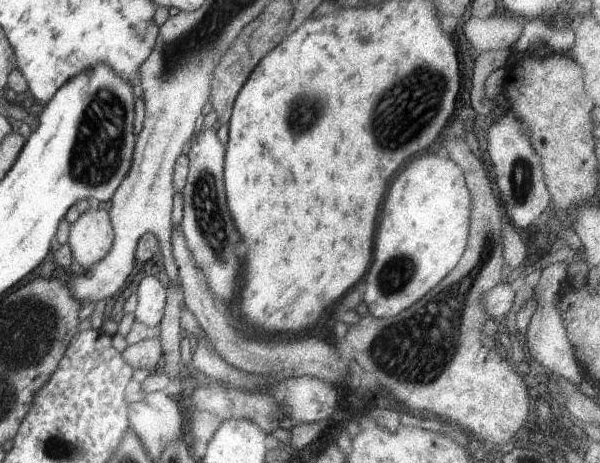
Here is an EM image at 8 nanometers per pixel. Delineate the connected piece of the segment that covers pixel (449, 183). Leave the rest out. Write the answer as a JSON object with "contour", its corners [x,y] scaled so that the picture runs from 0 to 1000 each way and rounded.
{"contour":[[[715,330],[695,339],[678,356],[678,365],[665,374],[665,382],[648,404],[635,451],[622,568],[608,594],[612,629],[607,652],[618,683],[650,687],[675,672],[718,629],[765,568],[783,501],[785,436],[773,369],[752,341]]]}

